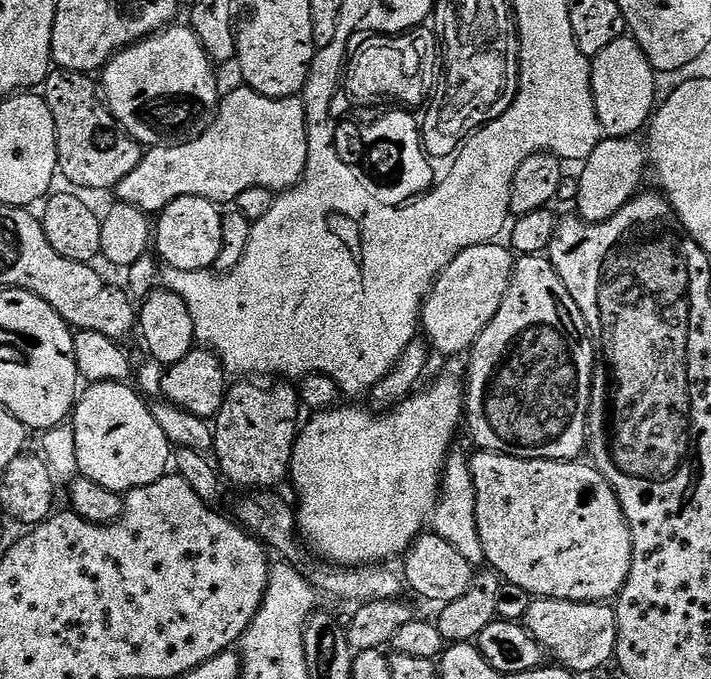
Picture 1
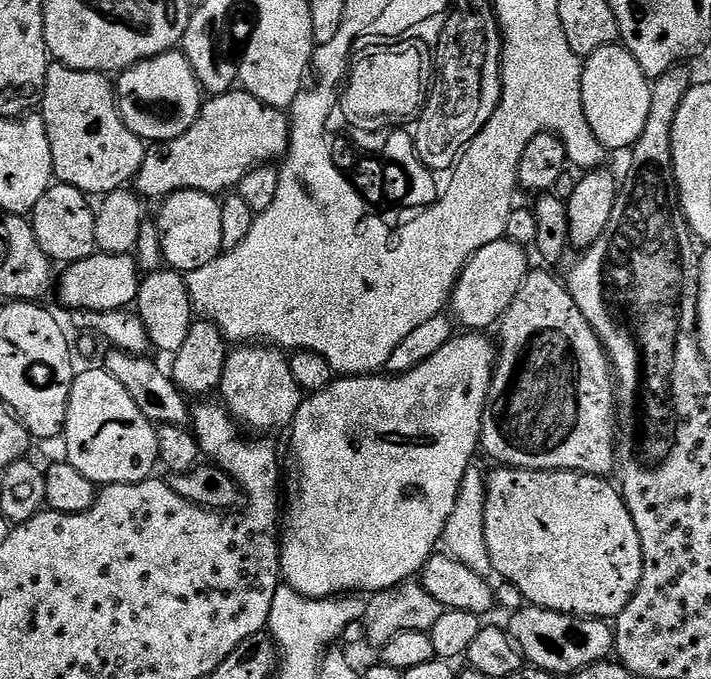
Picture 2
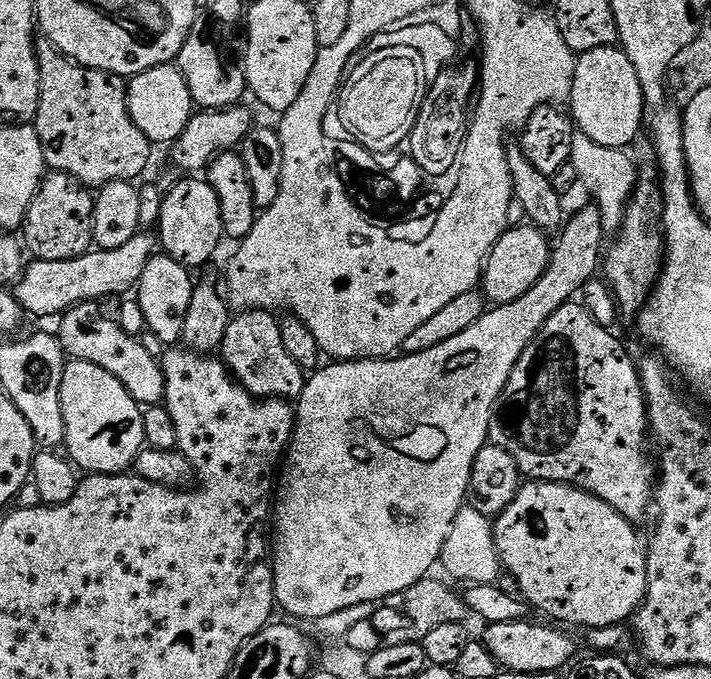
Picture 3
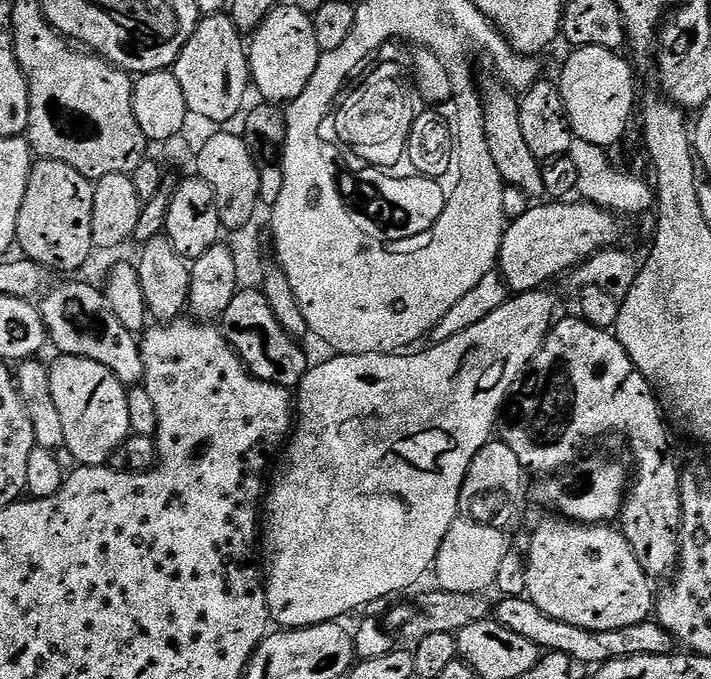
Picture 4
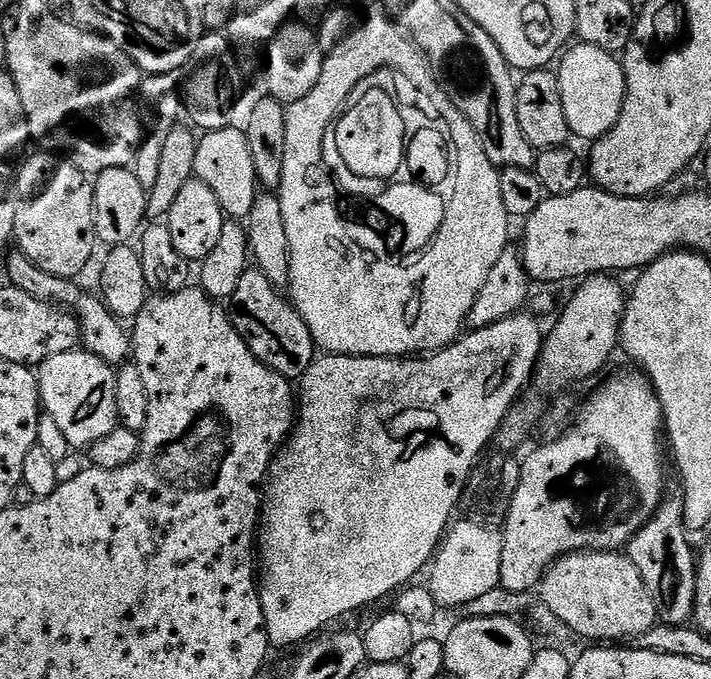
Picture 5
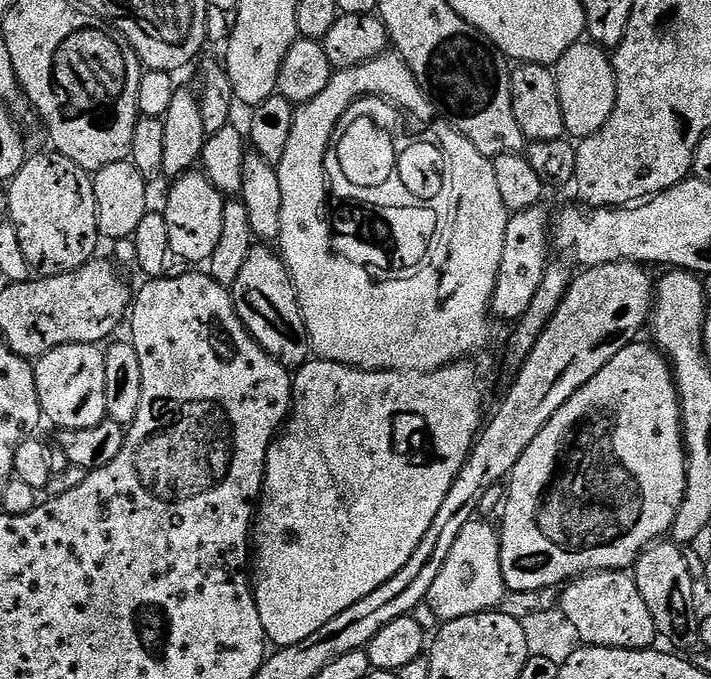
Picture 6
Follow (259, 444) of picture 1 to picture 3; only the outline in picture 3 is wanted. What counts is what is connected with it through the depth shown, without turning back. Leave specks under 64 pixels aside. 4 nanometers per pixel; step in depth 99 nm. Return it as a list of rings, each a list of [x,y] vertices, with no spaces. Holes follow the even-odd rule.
[[[244,310],[233,315],[228,321],[228,329],[224,335],[224,341],[220,343],[218,352],[236,383],[241,384],[251,396],[292,402],[302,394],[306,372],[305,369],[298,366],[298,362],[294,362],[294,358],[290,358],[286,346],[282,346],[280,320],[272,316],[275,315],[268,310]]]

